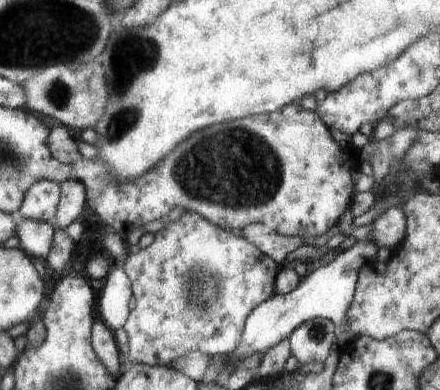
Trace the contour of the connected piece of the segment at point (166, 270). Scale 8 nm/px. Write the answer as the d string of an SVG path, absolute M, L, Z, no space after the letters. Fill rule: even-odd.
M184 212L178 222L167 222L154 241L136 253L128 253L123 269L136 296L136 307L130 311L124 330L129 348L124 359L129 364L167 366L185 354L196 351L206 354L232 354L242 342L243 330L252 309L276 294L276 277L281 264L265 255L248 239L212 224L198 213Z

